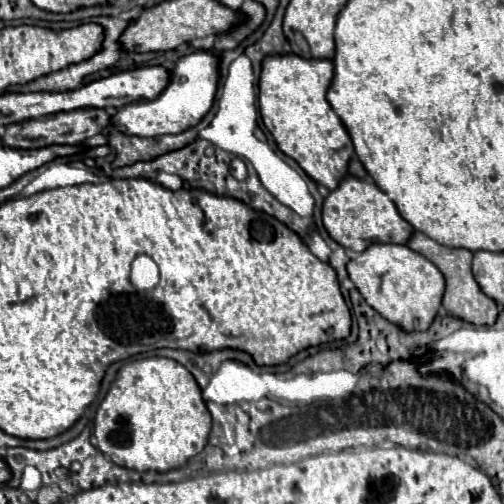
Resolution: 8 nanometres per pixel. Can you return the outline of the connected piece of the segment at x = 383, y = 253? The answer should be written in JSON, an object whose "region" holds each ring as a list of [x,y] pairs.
{"region":[[[370,244],[358,258],[350,260],[348,266],[348,276],[354,282],[354,286],[360,290],[360,294],[364,296],[364,300],[378,312],[382,314],[386,320],[402,326],[406,332],[414,332],[414,330],[428,330],[434,316],[438,314],[440,302],[442,302],[442,294],[444,294],[444,276],[442,272],[422,254],[410,250],[404,244]]]}

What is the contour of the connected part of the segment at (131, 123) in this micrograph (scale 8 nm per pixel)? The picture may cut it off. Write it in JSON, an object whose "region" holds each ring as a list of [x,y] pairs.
{"region":[[[192,52],[188,56],[182,56],[170,70],[170,82],[160,92],[158,98],[146,102],[132,102],[128,106],[118,108],[110,120],[110,125],[122,128],[126,136],[142,136],[142,138],[182,132],[198,124],[204,118],[204,114],[212,108],[216,86],[218,86],[218,58],[212,52]]]}

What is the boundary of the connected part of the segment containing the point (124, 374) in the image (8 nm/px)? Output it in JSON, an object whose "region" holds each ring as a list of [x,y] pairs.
{"region":[[[142,358],[124,364],[94,416],[98,448],[118,466],[166,472],[202,452],[210,432],[210,412],[194,376],[176,360]]]}

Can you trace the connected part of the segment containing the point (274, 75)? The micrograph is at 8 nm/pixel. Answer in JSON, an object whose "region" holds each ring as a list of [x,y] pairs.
{"region":[[[268,54],[262,60],[262,72],[260,72],[260,80],[258,80],[260,116],[262,116],[262,122],[268,128],[268,132],[274,136],[276,146],[288,158],[296,160],[298,166],[314,182],[326,186],[328,190],[334,190],[338,186],[338,182],[346,176],[348,160],[354,152],[352,140],[350,140],[342,120],[336,116],[336,112],[330,108],[330,104],[326,100],[326,92],[328,92],[328,86],[332,82],[332,74],[334,74],[334,66],[326,58],[308,60],[308,58],[300,58],[296,54]]]}

